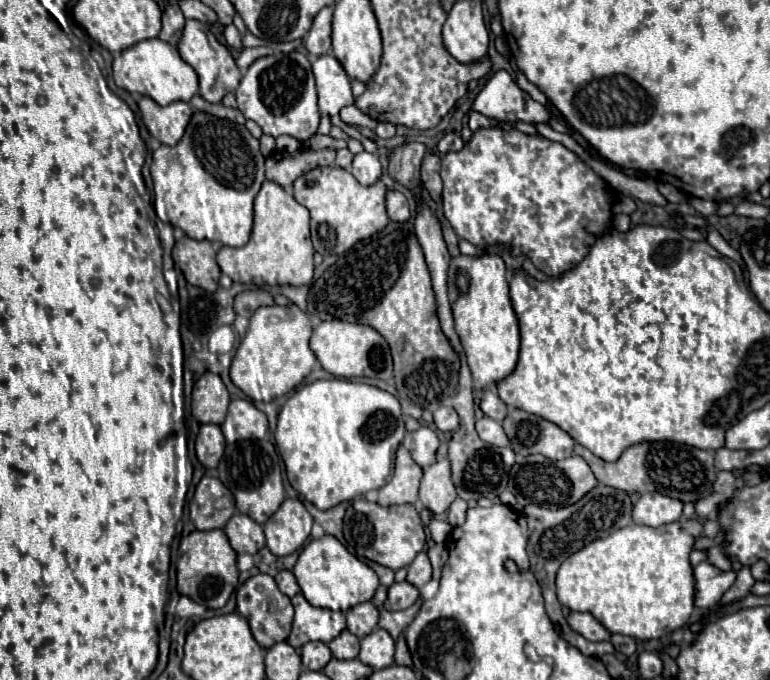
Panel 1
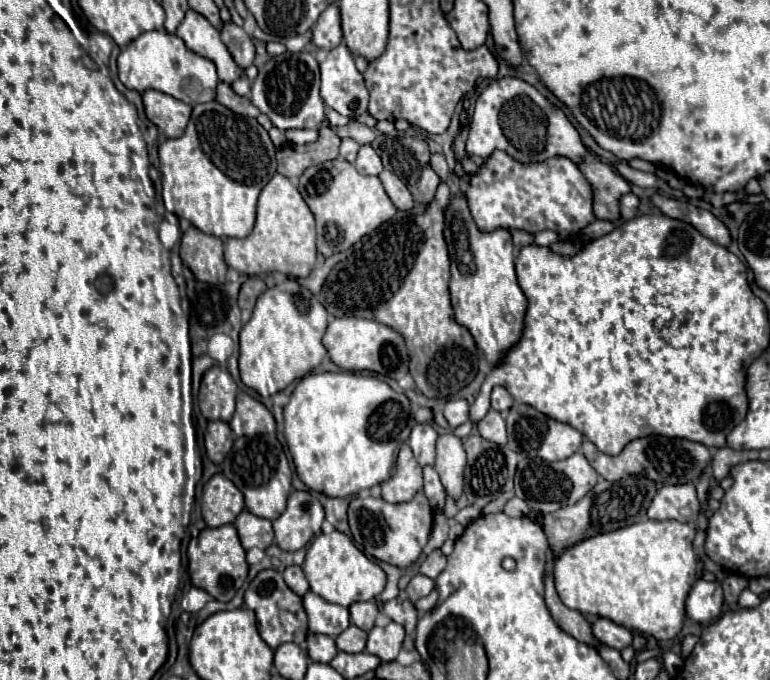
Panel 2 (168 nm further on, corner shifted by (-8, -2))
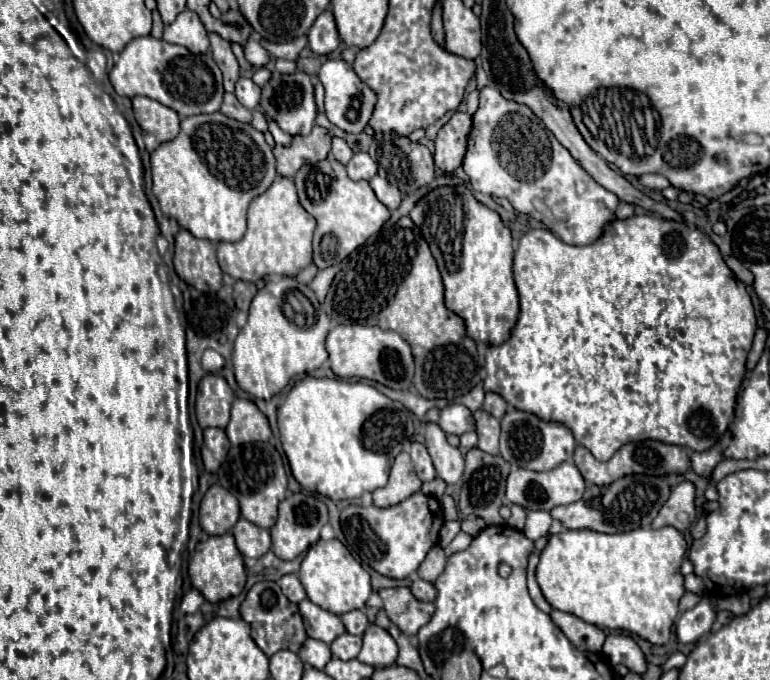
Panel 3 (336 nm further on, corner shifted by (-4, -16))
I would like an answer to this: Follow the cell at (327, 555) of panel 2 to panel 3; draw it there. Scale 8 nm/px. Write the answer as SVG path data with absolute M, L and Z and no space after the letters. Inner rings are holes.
M319 540L317 544L313 544L309 548L309 552L305 554L303 562L301 562L301 570L299 570L299 580L307 592L307 598L321 606L323 610L331 612L331 614L345 614L357 608L365 608L373 588L371 588L371 578L369 574L363 570L363 566L349 554L349 550L339 542L339 540Z

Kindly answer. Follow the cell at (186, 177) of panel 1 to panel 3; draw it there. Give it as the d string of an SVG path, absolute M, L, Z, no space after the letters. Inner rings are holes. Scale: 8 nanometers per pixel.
M221 112L183 118L179 136L151 152L151 172L153 192L159 200L163 216L177 220L179 226L189 230L195 238L207 238L211 242L241 240L247 232L247 208L251 200L263 194L277 178L275 158L263 134L251 124L231 120Z

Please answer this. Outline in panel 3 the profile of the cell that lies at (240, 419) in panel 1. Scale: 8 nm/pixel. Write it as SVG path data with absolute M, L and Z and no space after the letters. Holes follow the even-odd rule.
M237 398L231 406L231 420L225 428L231 444L249 444L271 438L271 428L267 418L251 400Z

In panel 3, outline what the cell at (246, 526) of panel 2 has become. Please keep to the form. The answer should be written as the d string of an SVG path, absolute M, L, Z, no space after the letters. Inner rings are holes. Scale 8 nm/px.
M239 518L239 522L233 526L231 534L237 540L237 548L247 558L261 558L271 548L269 530L255 526L253 522Z

